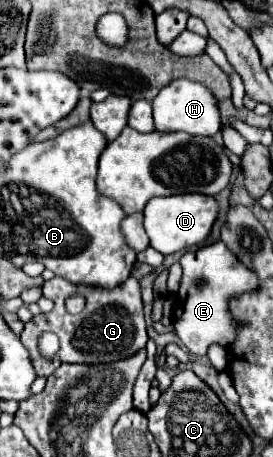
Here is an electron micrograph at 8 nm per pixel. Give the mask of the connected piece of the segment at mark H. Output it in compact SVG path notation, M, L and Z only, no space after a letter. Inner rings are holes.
M176 79L170 85L166 85L152 101L154 107L154 127L160 133L176 133L184 131L190 135L202 135L202 137L212 137L220 131L222 119L220 111L216 107L216 97L208 87L202 83L190 81L190 79Z

